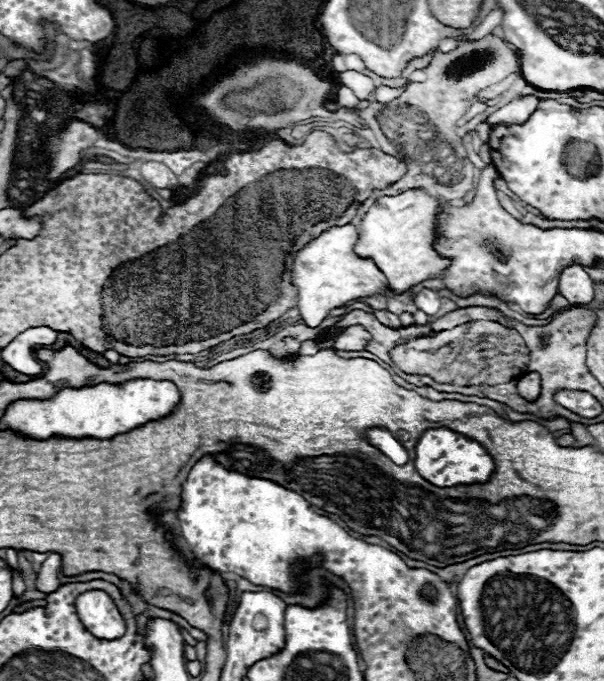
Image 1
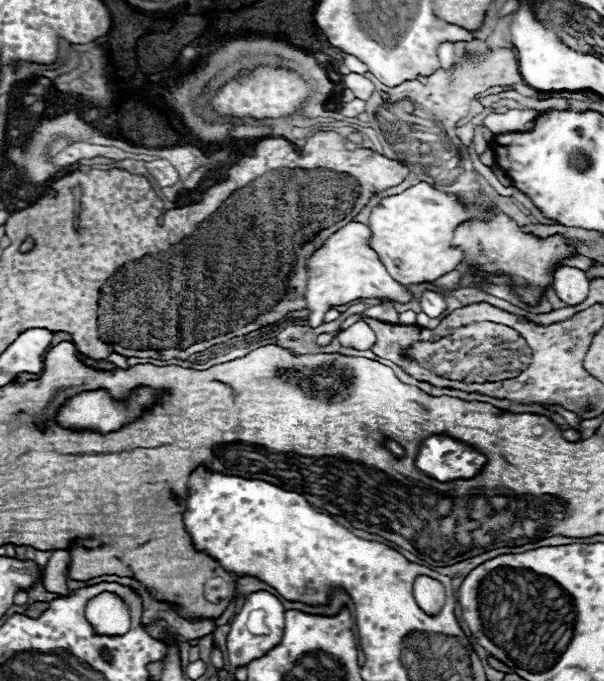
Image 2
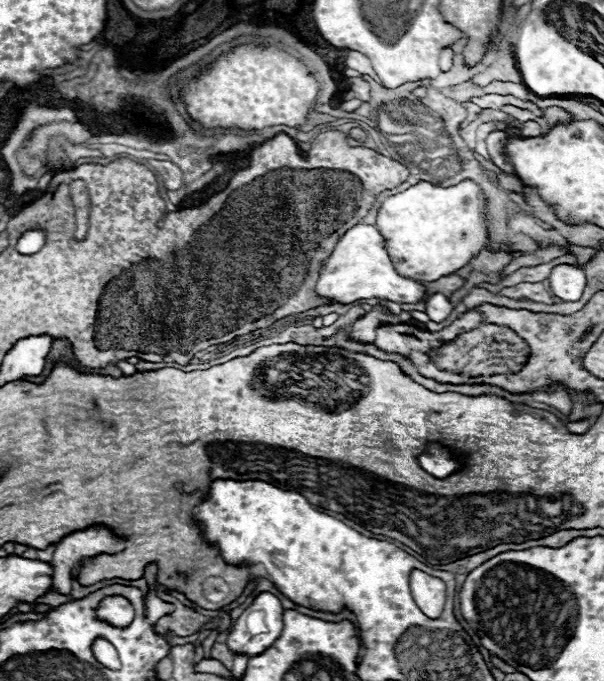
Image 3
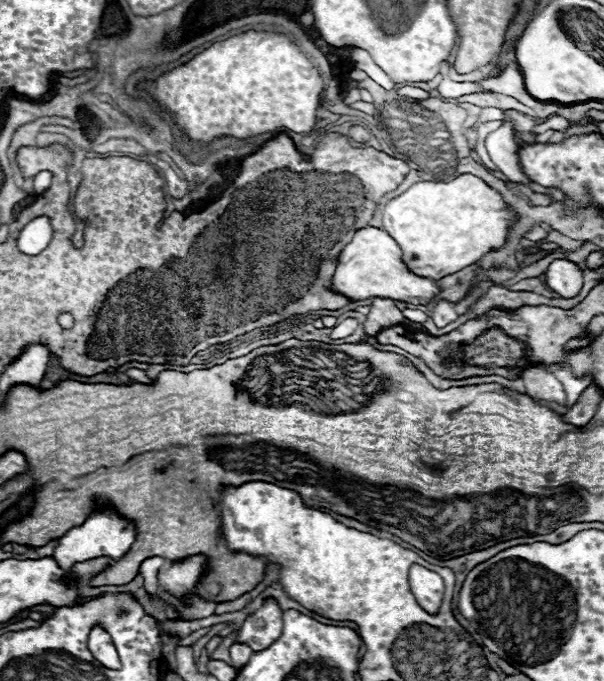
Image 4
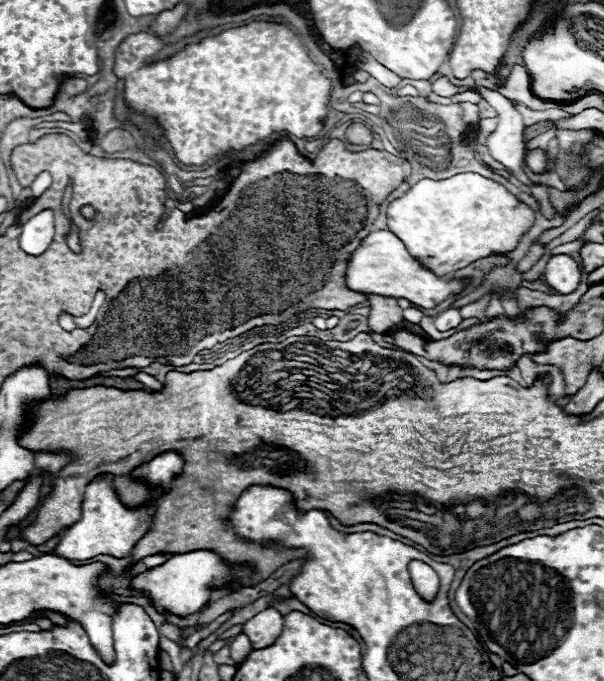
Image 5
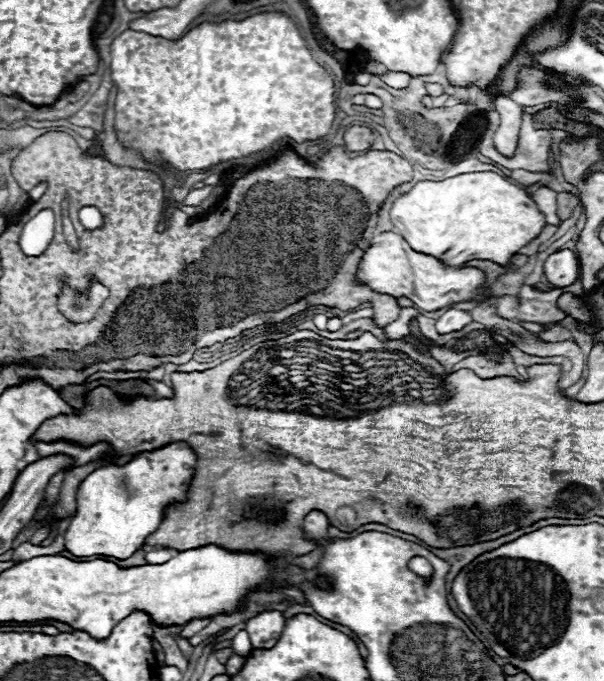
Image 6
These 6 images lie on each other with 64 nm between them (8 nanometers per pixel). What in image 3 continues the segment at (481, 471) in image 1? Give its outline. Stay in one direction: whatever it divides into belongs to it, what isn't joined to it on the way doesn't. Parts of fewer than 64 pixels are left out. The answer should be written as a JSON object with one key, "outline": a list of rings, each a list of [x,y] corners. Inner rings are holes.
{"outline":[[[432,444],[428,446],[428,452],[420,456],[420,466],[432,476],[444,478],[458,468],[458,460],[454,460],[450,452],[440,444]]]}

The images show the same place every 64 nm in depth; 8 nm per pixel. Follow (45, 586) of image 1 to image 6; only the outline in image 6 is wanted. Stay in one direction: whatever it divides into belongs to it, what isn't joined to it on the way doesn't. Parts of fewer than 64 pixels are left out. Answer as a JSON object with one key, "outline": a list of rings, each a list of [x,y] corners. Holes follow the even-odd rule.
{"outline":[[[172,442],[160,450],[142,452],[126,464],[104,464],[90,472],[76,492],[76,514],[64,534],[66,550],[80,558],[130,558],[162,524],[166,508],[188,500],[196,460],[196,452],[186,442]]]}

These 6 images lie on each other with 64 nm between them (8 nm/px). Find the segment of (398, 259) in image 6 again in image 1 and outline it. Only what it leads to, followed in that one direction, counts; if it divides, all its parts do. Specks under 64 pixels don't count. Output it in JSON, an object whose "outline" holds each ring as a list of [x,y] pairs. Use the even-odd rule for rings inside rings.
{"outline":[[[354,224],[336,226],[316,240],[312,240],[304,250],[298,252],[294,264],[294,284],[298,286],[298,310],[306,326],[316,328],[328,316],[330,310],[344,306],[350,300],[388,294],[390,284],[382,270],[372,258],[360,258],[354,252],[360,230]]]}

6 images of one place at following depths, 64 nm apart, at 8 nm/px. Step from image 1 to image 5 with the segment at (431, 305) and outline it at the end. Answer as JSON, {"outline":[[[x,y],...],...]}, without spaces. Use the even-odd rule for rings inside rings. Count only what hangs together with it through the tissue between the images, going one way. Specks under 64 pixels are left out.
{"outline":[[[450,308],[450,310],[442,312],[442,314],[436,318],[436,327],[434,324],[434,328],[438,328],[440,332],[446,332],[446,330],[450,330],[450,328],[458,328],[458,324],[460,324],[462,320],[464,320],[464,318],[460,316],[460,310],[458,310],[458,308]]]}

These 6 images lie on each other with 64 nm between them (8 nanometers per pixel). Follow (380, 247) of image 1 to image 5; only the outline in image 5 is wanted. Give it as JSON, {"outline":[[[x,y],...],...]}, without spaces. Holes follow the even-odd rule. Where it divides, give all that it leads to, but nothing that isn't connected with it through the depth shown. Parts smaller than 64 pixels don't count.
{"outline":[[[474,172],[456,174],[446,180],[424,178],[388,206],[388,230],[392,230],[408,246],[408,252],[412,256],[424,260],[440,276],[456,272],[480,258],[502,256],[506,252],[512,252],[518,246],[524,232],[532,228],[534,220],[536,216],[530,206],[520,202],[500,182]]]}

